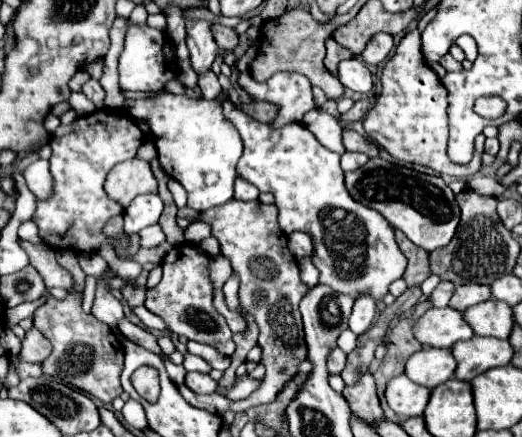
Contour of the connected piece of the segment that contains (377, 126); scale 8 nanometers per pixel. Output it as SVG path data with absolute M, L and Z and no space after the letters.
M408 31L396 47L396 53L382 69L382 93L376 107L364 117L368 137L384 147L394 159L416 163L432 169L436 175L470 177L480 171L480 153L484 149L484 135L478 137L474 157L466 165L458 165L448 157L448 91L426 63L420 51L420 31Z

